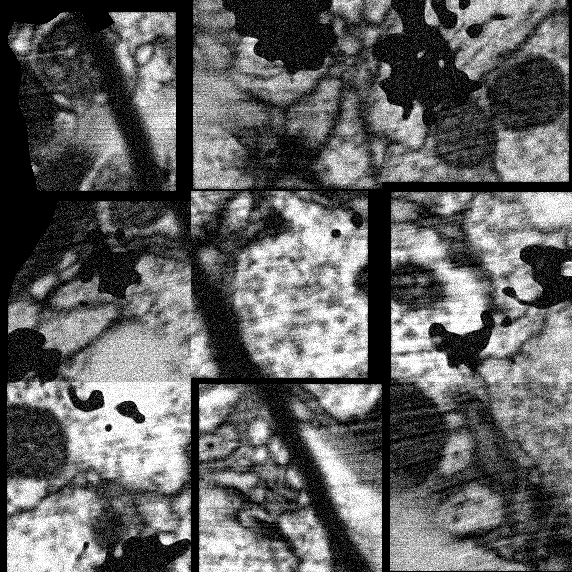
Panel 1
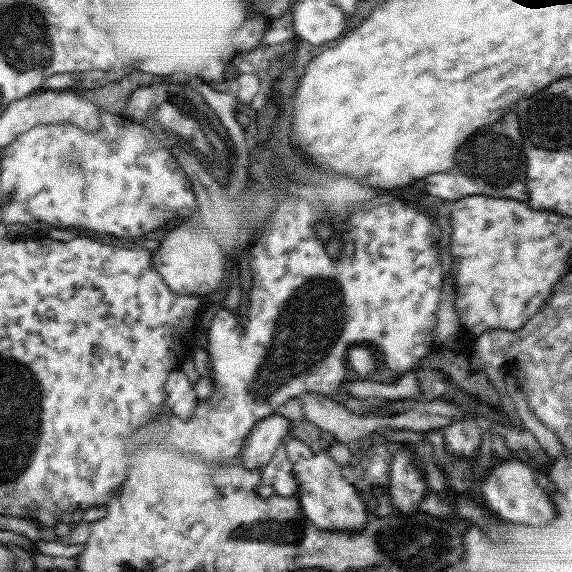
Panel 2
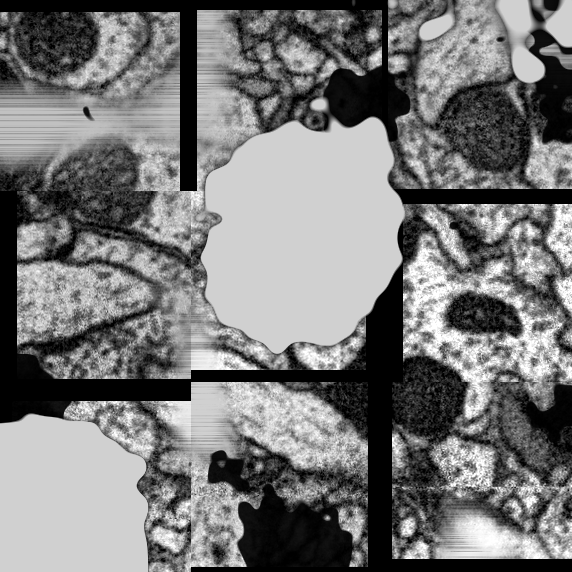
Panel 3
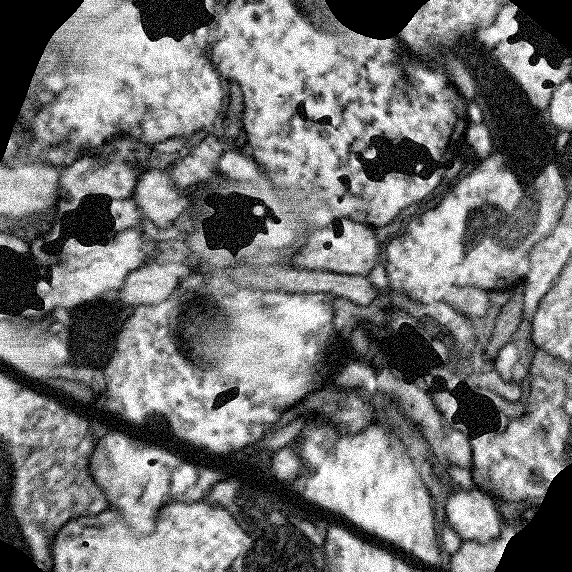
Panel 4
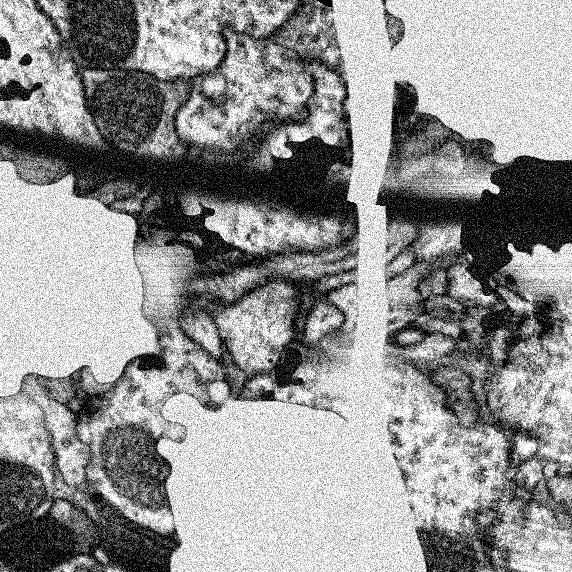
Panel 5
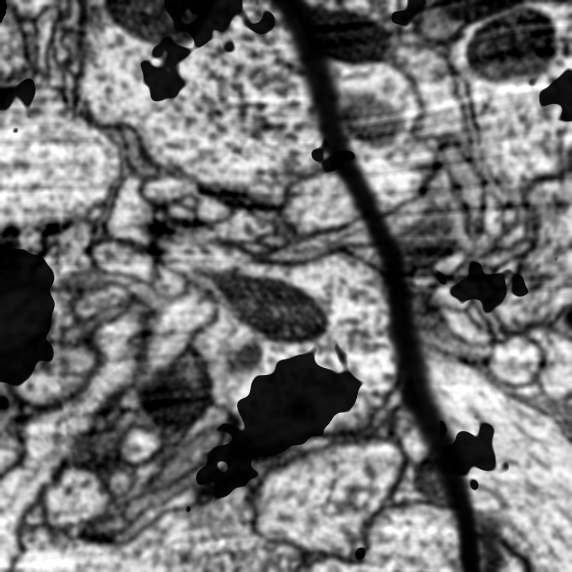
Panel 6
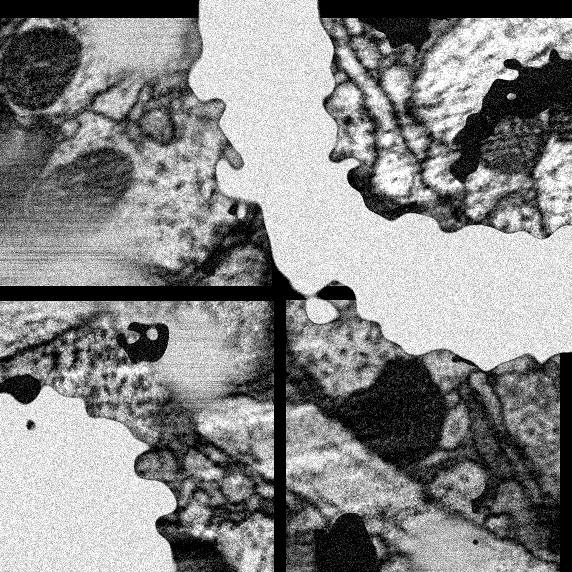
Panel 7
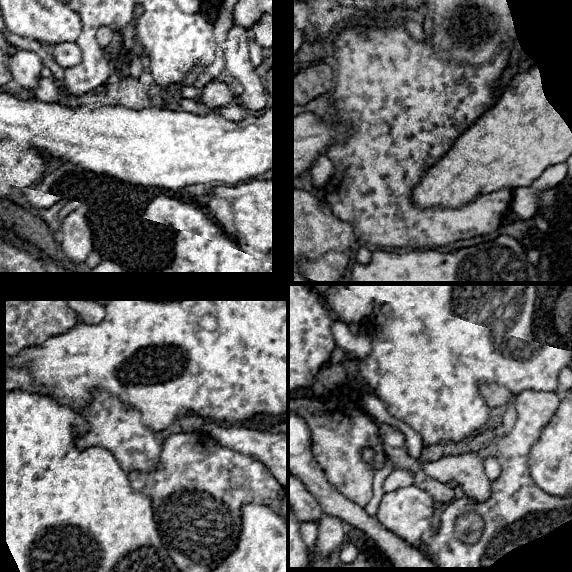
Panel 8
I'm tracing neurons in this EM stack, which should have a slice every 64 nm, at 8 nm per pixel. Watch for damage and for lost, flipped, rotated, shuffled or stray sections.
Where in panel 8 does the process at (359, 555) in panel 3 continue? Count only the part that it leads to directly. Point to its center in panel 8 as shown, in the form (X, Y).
(67, 54)

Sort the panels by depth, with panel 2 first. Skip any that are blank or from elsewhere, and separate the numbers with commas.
2, 6, 4, 5, 1, 7, 8, 3

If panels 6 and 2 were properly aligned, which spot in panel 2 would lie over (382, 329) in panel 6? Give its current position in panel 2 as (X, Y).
(328, 222)

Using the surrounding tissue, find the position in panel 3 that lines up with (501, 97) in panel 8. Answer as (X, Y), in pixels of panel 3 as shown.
(21, 348)

